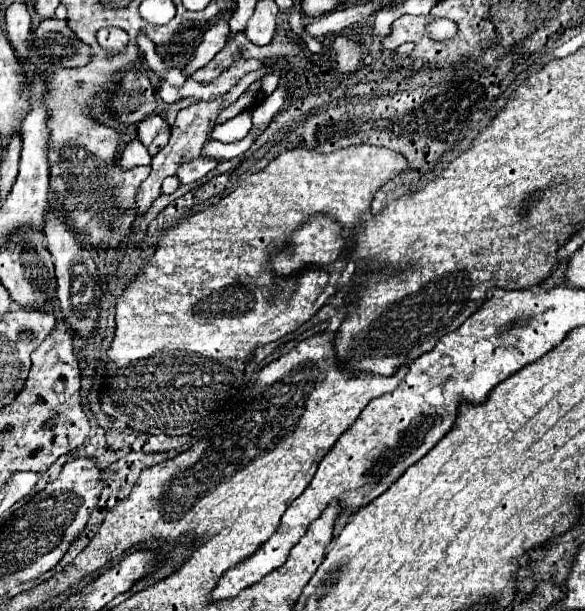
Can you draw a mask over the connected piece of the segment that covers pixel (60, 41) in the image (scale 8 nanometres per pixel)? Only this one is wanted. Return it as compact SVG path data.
M44 19L30 35L30 55L62 67L84 67L92 59L92 49L76 39L66 21Z

